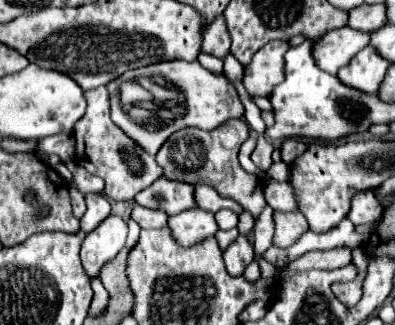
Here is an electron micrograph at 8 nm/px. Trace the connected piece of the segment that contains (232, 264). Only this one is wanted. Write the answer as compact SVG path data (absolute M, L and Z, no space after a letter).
M242 234L224 252L226 270L230 272L230 276L242 276L246 266L252 262L252 258L254 258L254 248L248 242L248 238Z

